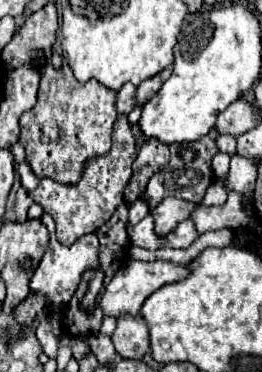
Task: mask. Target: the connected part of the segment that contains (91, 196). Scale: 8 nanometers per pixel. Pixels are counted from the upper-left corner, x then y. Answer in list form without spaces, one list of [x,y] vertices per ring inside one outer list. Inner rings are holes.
[[[118,116],[114,124],[114,144],[108,154],[86,160],[78,184],[60,184],[52,178],[42,178],[38,188],[30,192],[32,200],[48,212],[56,222],[56,238],[60,244],[72,244],[88,232],[96,232],[124,202],[124,188],[132,178],[132,162],[136,160],[136,140],[130,130],[128,116]]]

